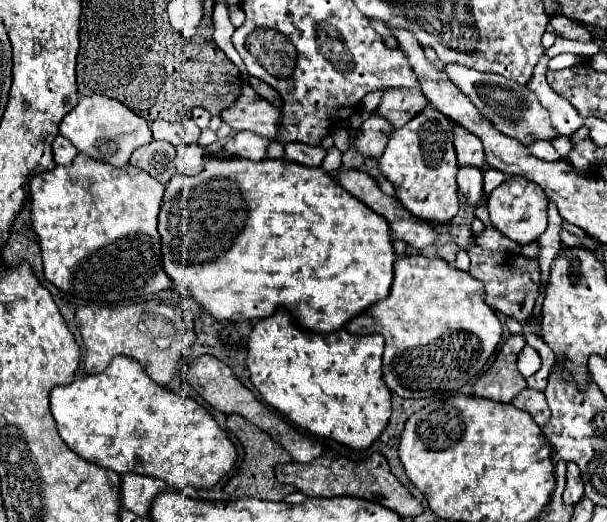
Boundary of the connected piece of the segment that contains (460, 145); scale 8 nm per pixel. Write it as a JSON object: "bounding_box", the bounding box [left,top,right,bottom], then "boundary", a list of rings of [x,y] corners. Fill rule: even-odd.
{"bounding_box":[455,128,485,168],"boundary":[[[455,128],[455,150],[457,150],[457,158],[461,166],[477,166],[483,168],[485,164],[485,154],[483,154],[483,146],[481,142],[469,134],[463,128]]]}

